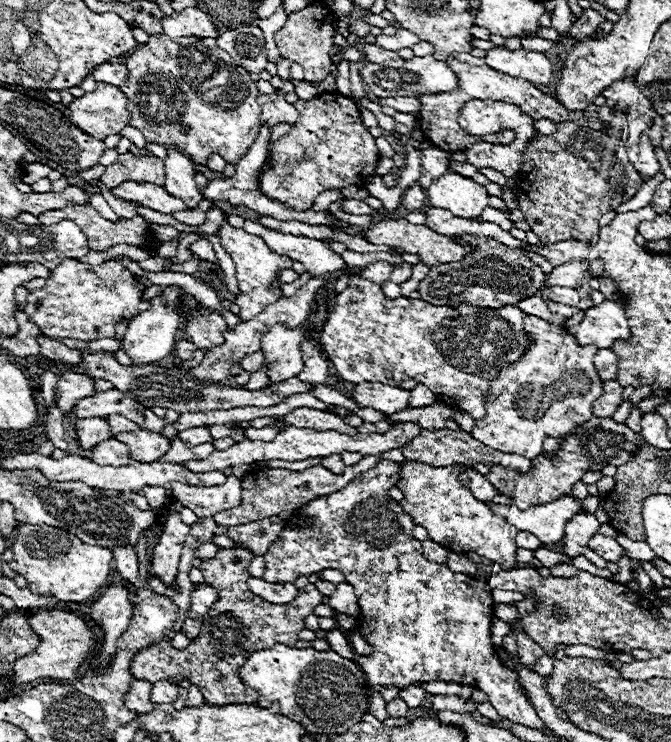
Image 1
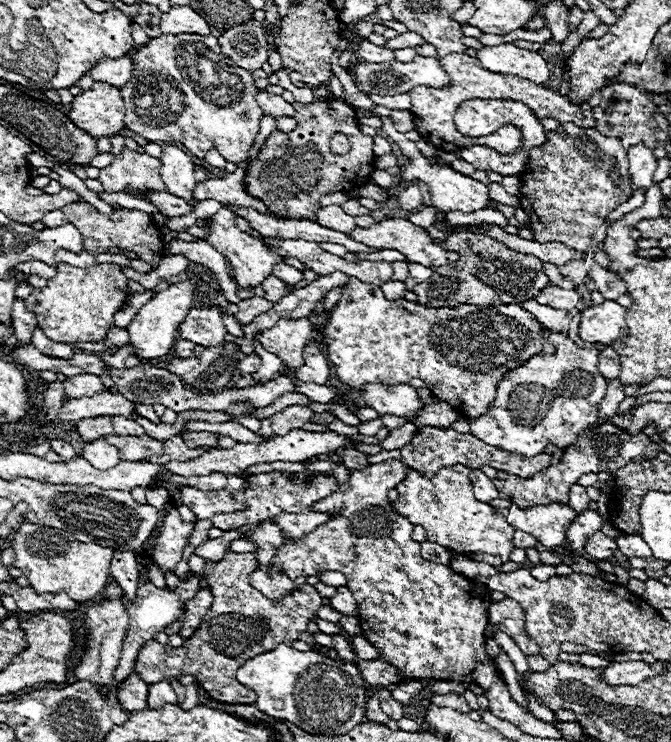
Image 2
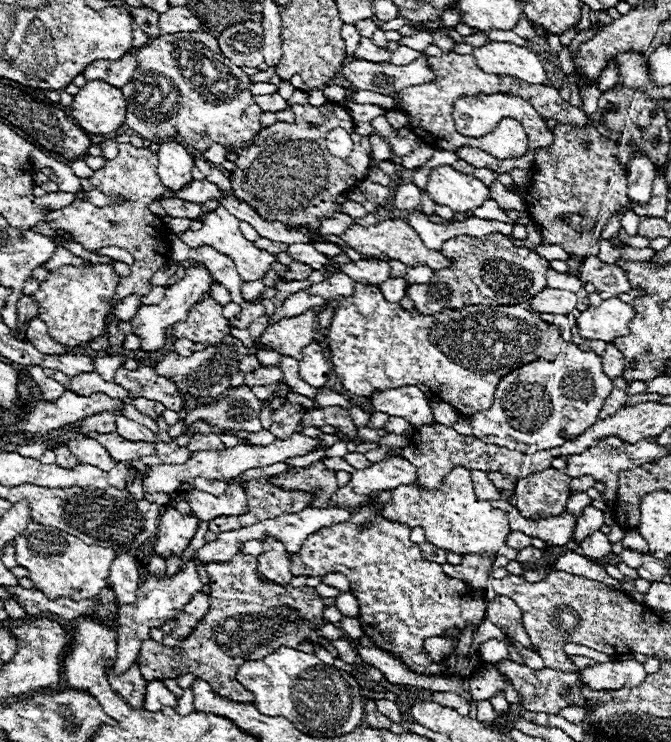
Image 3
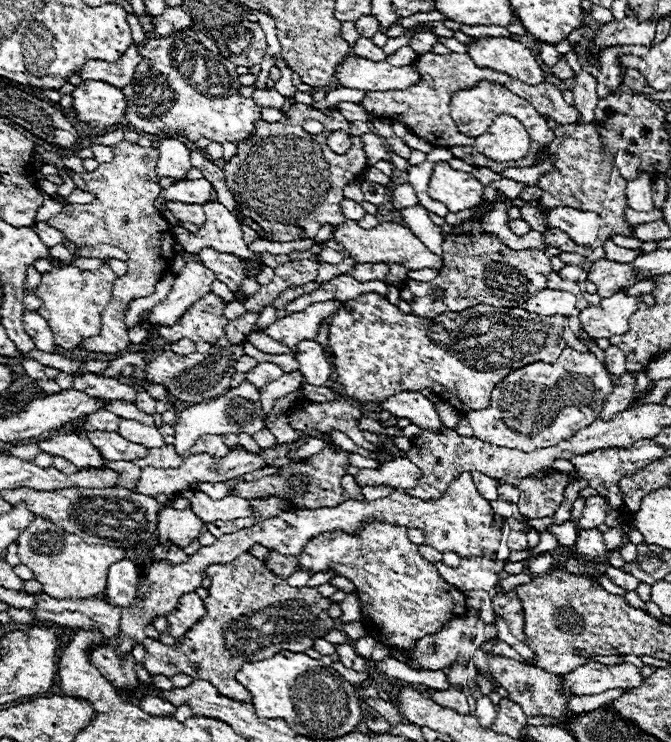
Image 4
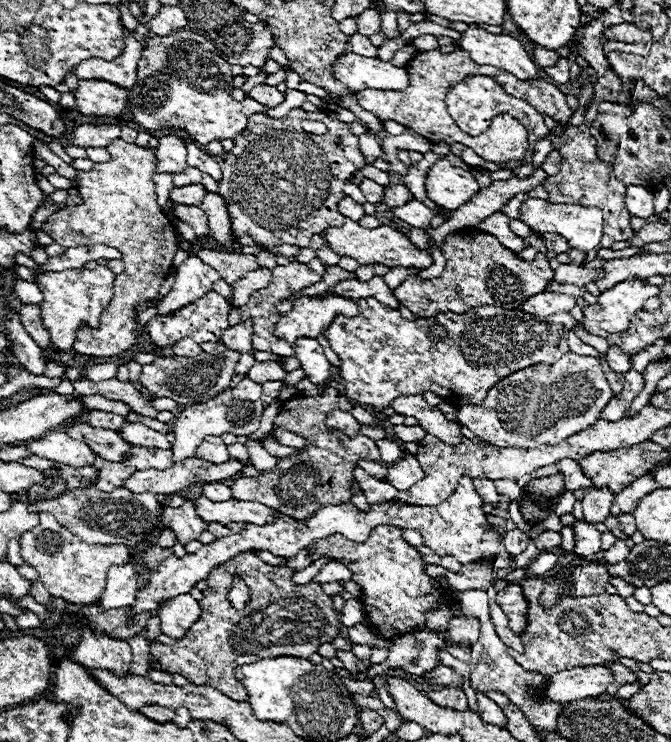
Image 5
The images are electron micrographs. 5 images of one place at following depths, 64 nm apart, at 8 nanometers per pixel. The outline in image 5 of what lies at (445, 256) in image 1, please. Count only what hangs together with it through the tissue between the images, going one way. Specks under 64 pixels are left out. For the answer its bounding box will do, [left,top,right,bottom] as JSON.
[324,218,434,268]

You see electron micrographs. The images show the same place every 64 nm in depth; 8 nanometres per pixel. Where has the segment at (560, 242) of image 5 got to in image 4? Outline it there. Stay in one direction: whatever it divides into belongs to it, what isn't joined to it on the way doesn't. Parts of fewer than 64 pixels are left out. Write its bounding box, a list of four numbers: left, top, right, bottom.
[536,124,630,257]

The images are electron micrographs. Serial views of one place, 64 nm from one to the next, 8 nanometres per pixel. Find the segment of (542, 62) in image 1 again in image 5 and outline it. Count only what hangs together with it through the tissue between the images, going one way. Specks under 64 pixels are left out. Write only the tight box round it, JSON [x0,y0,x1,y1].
[460,24,540,80]

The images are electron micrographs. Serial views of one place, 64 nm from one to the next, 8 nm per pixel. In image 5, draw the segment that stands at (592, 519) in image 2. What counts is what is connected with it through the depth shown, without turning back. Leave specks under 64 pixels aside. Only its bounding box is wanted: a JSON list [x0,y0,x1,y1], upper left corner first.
[582,488,614,524]

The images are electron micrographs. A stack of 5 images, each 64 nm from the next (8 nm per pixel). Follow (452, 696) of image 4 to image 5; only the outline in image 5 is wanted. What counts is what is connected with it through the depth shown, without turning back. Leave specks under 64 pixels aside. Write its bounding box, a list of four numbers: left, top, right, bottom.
[428,686,468,712]

